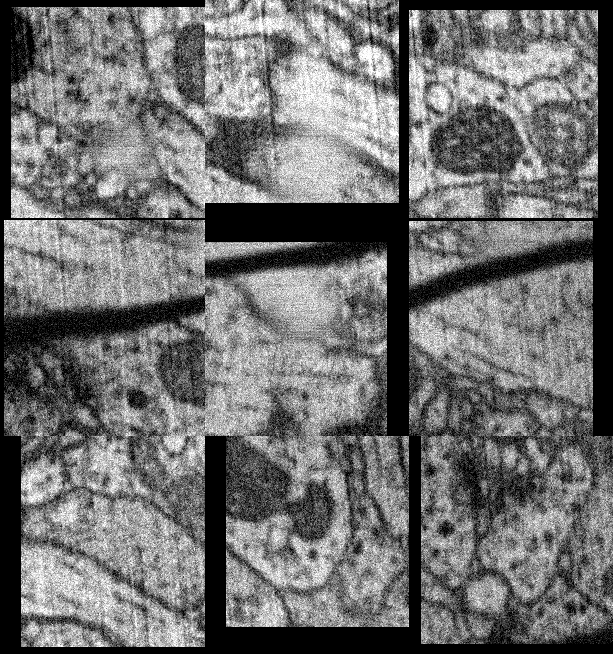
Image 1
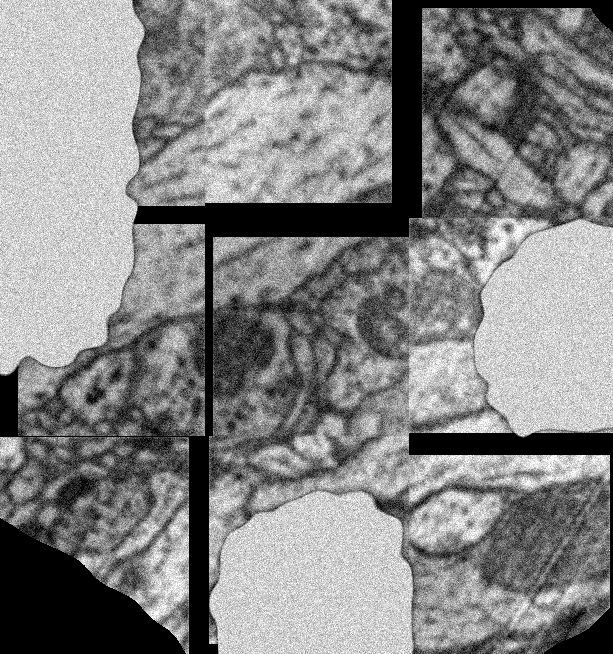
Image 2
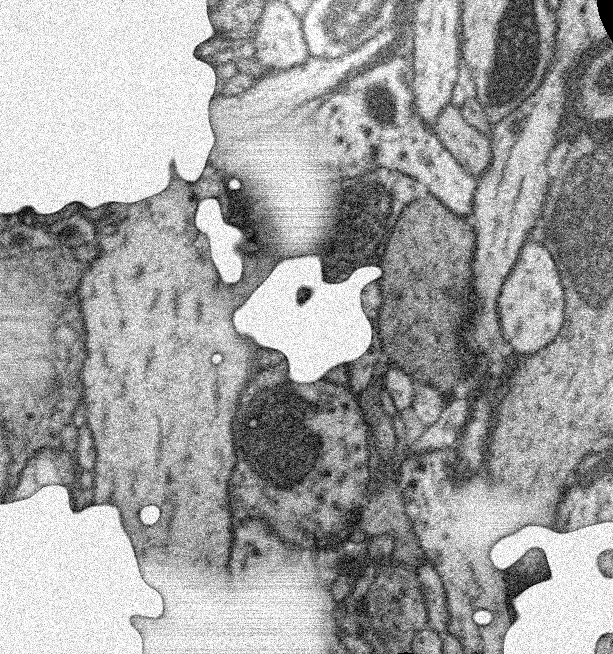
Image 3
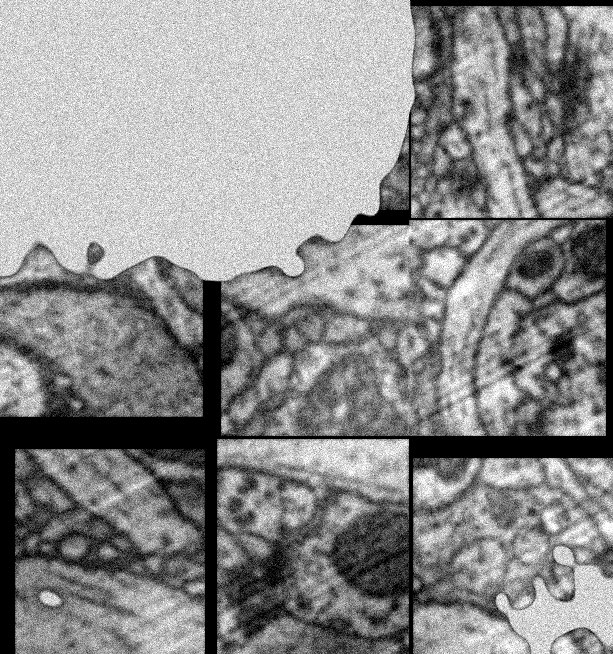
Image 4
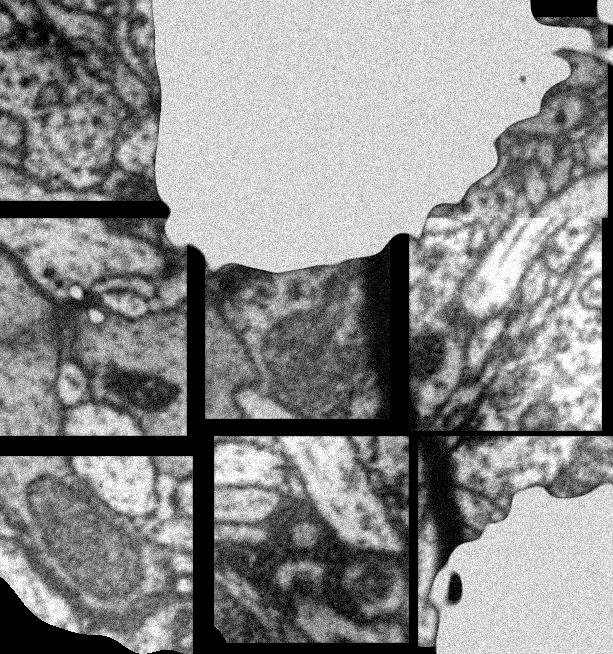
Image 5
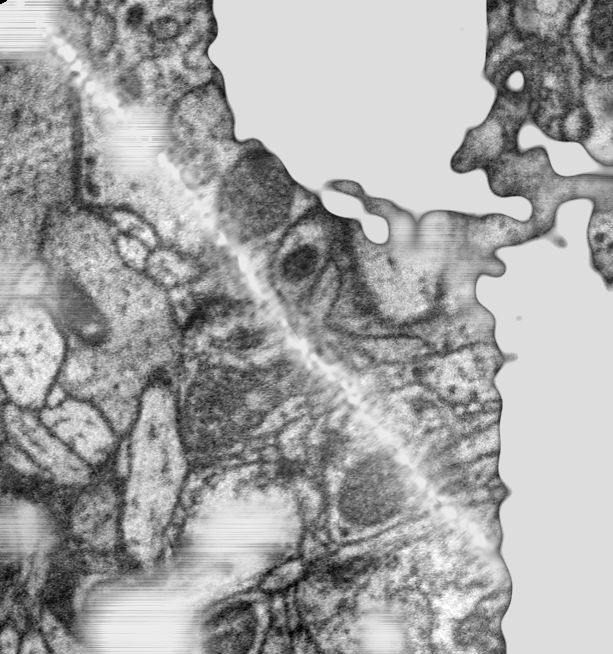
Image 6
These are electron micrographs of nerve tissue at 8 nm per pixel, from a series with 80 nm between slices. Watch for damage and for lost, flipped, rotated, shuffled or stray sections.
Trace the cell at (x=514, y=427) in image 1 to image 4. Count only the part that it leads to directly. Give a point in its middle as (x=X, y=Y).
(x=350, y=408)

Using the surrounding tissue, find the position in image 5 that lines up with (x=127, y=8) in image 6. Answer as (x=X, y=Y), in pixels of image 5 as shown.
(x=10, y=102)

